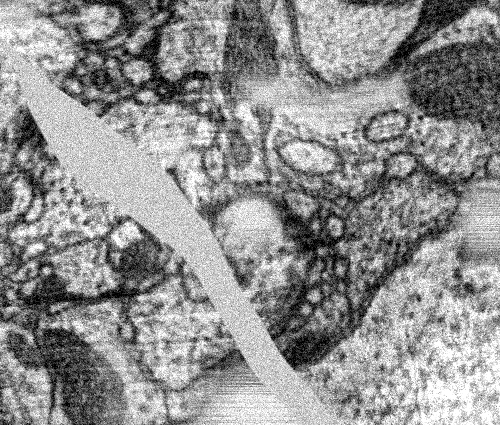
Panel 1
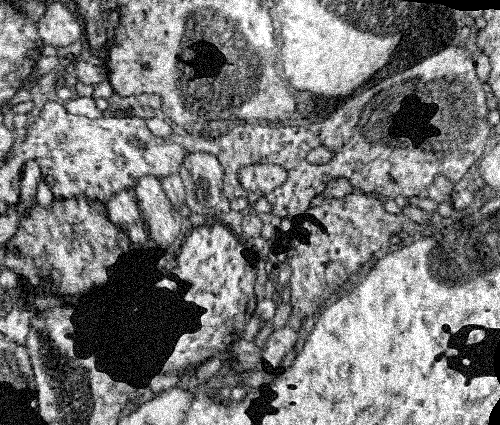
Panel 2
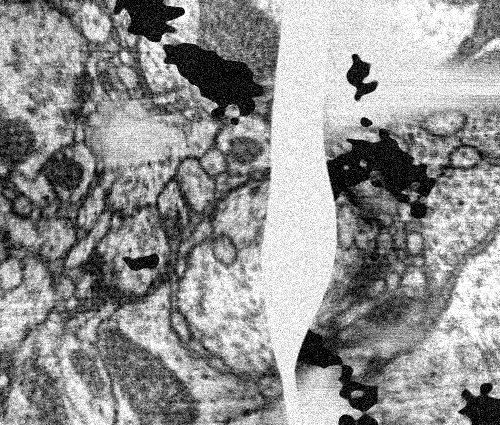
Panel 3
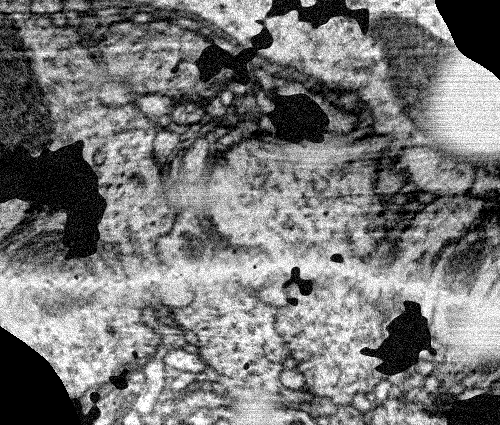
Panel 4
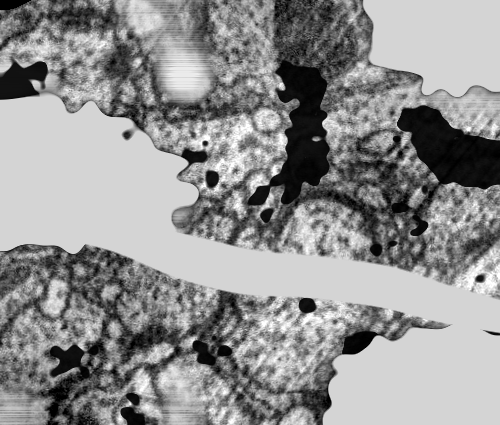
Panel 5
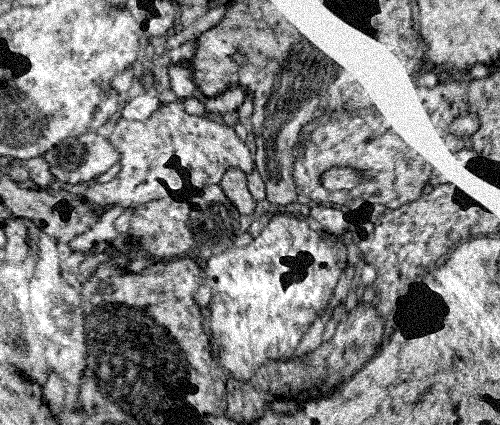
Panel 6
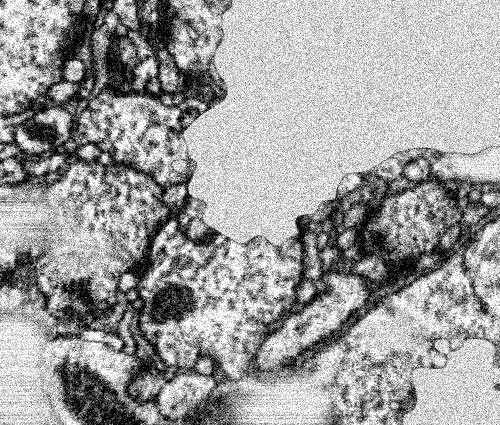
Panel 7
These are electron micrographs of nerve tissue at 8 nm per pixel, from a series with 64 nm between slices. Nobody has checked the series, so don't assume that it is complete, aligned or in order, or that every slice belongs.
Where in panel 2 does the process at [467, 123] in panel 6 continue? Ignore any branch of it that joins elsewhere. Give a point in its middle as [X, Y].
[320, 155]

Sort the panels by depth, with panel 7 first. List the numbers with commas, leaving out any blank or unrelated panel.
7, 4, 5, 2, 3, 1, 6

